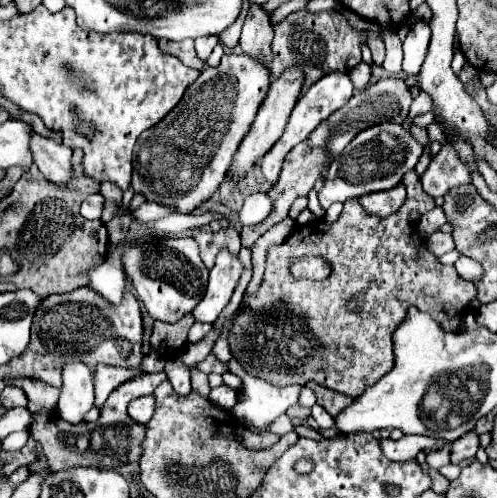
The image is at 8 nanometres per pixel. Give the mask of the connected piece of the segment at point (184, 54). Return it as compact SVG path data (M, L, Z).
M159 40L159 46L163 48L163 52L169 52L173 56L177 56L179 60L183 60L188 67L201 70L203 62L197 58L193 40L183 40L183 42L171 42L171 40Z

